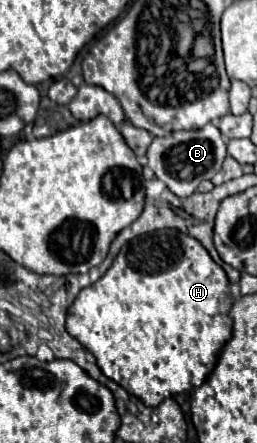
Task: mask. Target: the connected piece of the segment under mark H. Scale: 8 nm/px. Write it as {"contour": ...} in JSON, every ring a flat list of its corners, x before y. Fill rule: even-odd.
{"contour":[[162,229,162,231,154,231,154,233,148,233,144,237,138,237,130,243,126,243,118,257,114,259,112,267,96,281,92,283,90,287,82,289,80,295,76,297,76,301,68,307,68,315,66,315,66,331,78,339,94,357,96,357,96,363,98,367,102,369,102,373,116,381,120,387,128,389,128,393,136,395,138,399,144,401,144,405,148,407,156,407,160,405,160,401,176,395,176,393,182,393,182,391,188,391,188,389,196,389,200,387,208,375,212,373,212,369,216,367,216,361,218,361,218,355,220,355,220,349,224,347,224,343,232,337,232,329,230,329,230,317,228,317,228,311,232,307,232,295,230,295,230,281,224,273,224,269,212,261,212,257,208,255,208,251,204,249,204,245,200,241,196,241,194,237,186,235,186,233,180,233,176,229]]}

